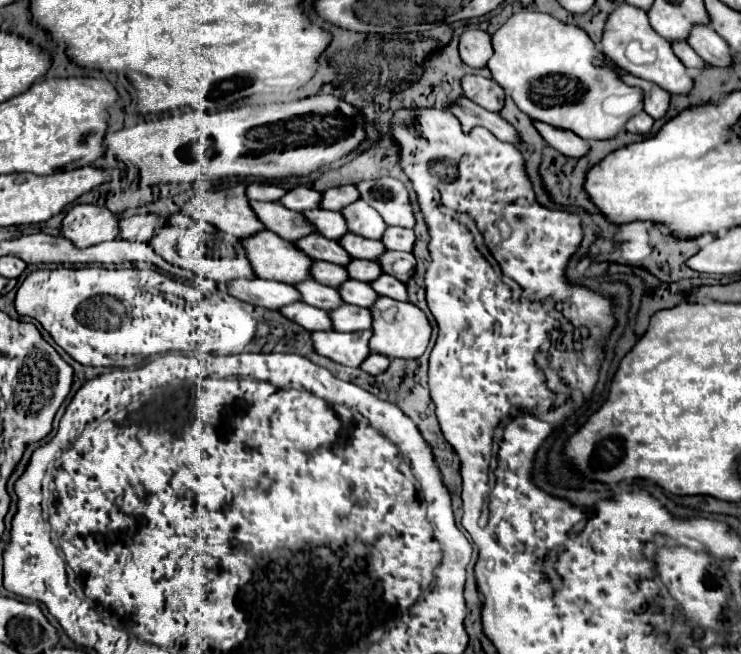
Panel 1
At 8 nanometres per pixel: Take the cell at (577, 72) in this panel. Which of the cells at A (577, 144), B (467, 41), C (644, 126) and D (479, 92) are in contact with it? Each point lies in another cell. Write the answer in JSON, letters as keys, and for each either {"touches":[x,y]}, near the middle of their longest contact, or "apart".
{"A":{"touches":[563,129]},"B":{"touches":[492,49]},"C":{"touches":[631,117]},"D":{"touches":[500,86]}}

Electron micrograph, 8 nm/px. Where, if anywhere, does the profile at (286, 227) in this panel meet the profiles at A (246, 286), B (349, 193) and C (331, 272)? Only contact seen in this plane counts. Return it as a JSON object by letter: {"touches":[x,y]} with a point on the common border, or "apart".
{"A":"apart","B":"apart","C":"apart"}

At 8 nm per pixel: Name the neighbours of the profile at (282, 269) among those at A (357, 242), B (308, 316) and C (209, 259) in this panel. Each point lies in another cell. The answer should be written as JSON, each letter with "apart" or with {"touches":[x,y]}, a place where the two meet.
{"A":"apart","B":"apart","C":{"touches":[249,259]}}

